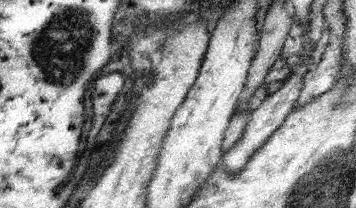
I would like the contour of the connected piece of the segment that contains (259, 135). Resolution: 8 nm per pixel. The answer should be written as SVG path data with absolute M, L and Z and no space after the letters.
M297 64L296 67L291 69L290 76L284 80L284 85L274 93L268 95L262 102L262 105L251 112L244 135L237 141L237 144L233 148L226 150L225 155L222 156L222 165L229 172L241 172L245 165L248 164L250 157L256 153L257 149L262 144L265 144L269 140L269 137L285 123L286 117L293 111L297 99L301 96L302 80L304 80L308 70L304 64Z

